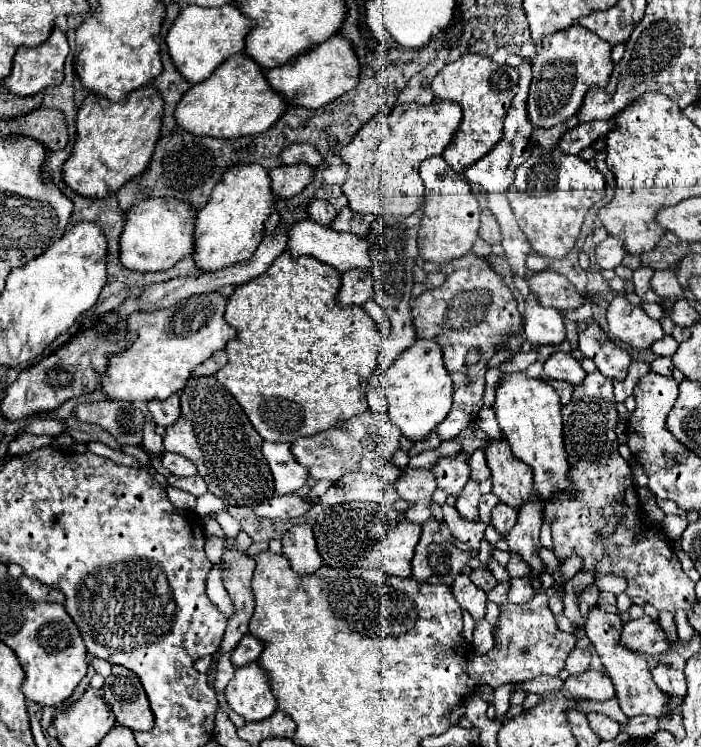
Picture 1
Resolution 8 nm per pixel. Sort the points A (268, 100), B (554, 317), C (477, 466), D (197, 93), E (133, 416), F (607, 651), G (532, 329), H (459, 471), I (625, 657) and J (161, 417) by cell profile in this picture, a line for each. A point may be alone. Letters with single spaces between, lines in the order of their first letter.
A D
B G
C
E
F I
H
J

